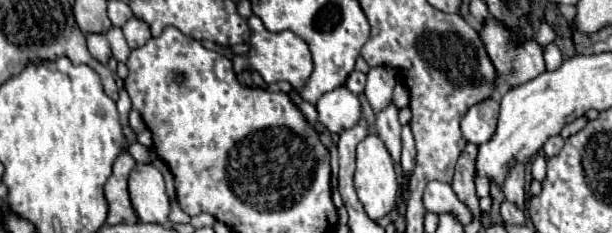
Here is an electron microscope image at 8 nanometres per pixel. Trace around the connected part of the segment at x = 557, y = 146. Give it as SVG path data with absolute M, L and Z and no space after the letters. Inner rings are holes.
M555 135L555 137L547 139L547 143L543 145L543 151L545 151L547 157L553 157L553 155L557 155L561 151L561 147L563 147L563 139L559 135Z

